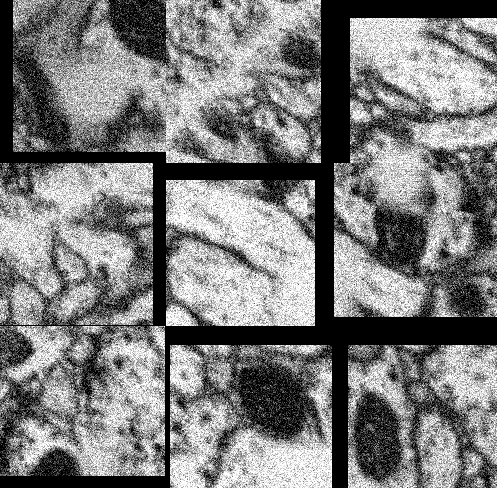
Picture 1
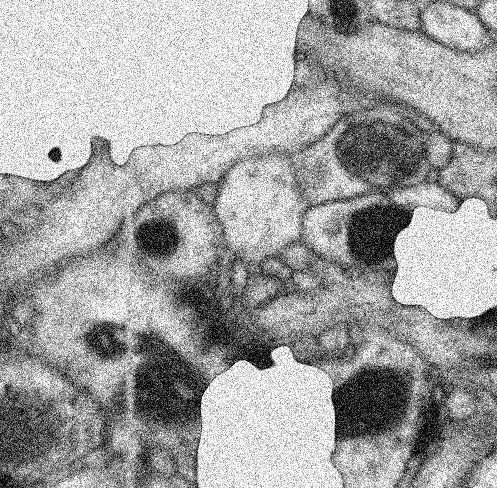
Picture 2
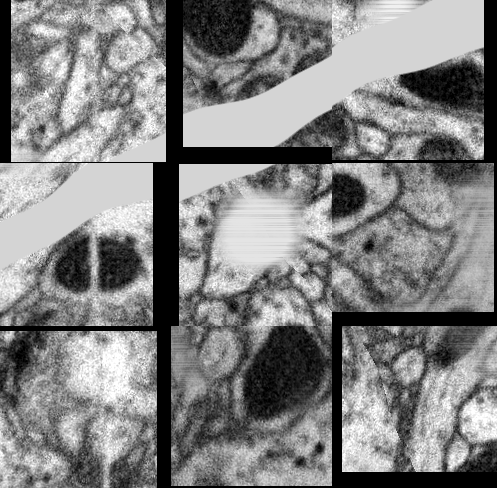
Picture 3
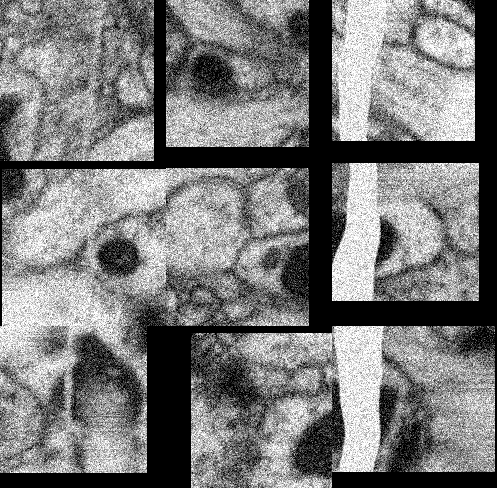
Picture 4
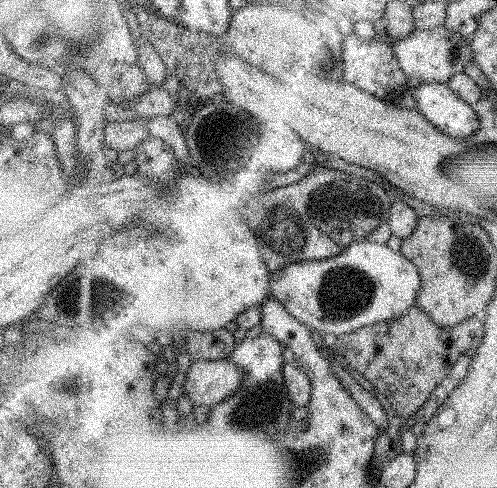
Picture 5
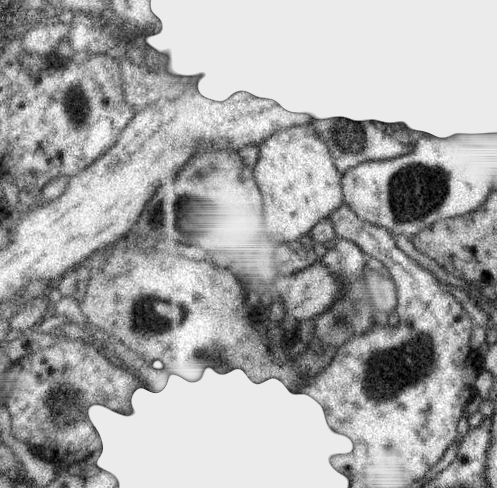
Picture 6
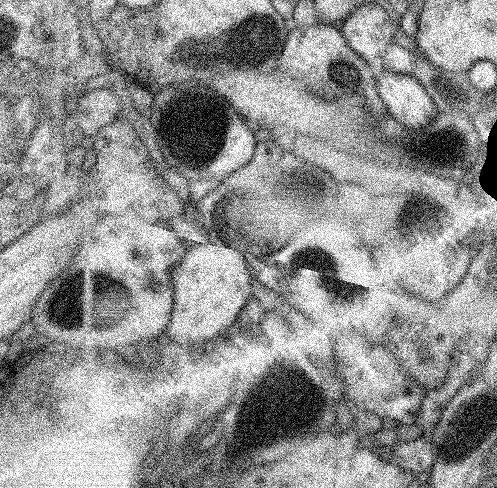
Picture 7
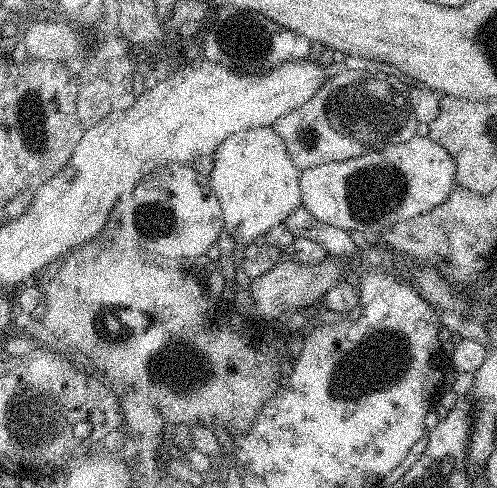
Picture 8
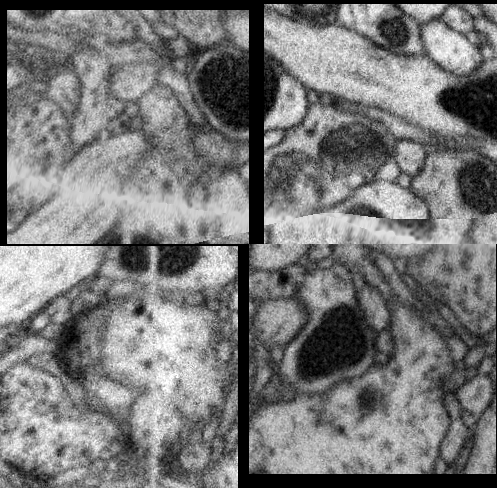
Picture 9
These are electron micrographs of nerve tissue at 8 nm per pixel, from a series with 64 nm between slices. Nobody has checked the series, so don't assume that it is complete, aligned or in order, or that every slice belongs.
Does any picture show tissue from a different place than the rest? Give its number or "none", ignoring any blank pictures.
1

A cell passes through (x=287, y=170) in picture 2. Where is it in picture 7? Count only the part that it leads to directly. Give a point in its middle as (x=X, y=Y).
(x=212, y=286)

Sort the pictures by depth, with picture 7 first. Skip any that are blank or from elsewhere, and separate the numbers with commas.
7, 3, 9, 5, 6, 8, 2, 4

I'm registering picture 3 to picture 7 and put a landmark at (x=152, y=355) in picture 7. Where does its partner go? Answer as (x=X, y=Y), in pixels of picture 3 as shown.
(x=183, y=313)

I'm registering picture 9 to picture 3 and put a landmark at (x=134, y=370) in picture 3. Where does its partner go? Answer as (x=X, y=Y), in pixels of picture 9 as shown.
(x=186, y=352)

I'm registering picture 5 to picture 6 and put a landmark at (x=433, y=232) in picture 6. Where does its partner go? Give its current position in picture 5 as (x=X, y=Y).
(x=354, y=338)

